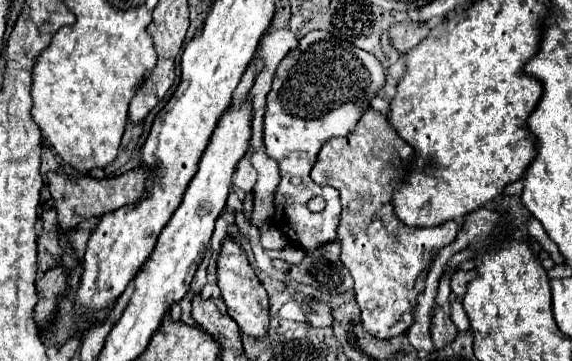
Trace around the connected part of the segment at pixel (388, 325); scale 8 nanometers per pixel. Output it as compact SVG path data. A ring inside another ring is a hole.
M368 109L350 137L326 141L312 169L314 183L330 185L340 191L340 257L354 277L362 325L378 339L398 337L410 329L414 323L418 295L424 289L426 273L430 271L430 261L434 261L438 249L450 245L462 229L462 223L456 221L448 221L438 227L408 227L396 217L392 205L394 185L400 185L406 179L406 167L412 157L412 147L396 135L388 117Z

